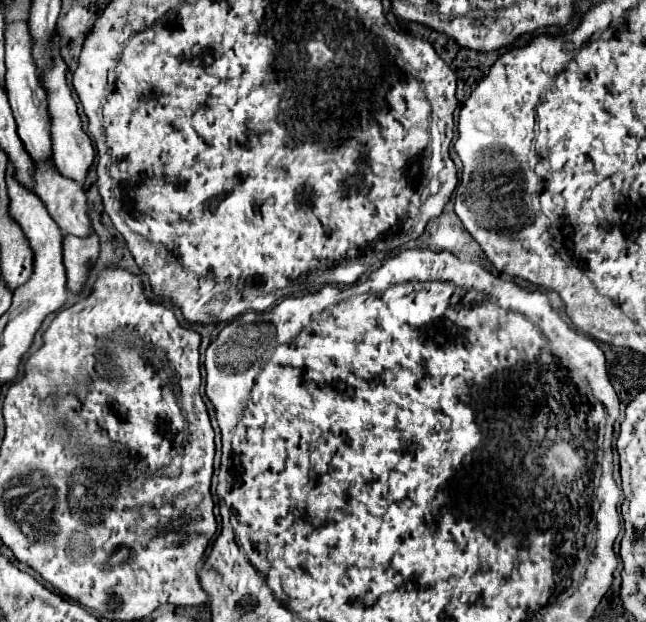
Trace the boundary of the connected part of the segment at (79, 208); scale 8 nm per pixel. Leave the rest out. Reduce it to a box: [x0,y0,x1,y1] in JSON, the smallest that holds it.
[35,165,93,237]

